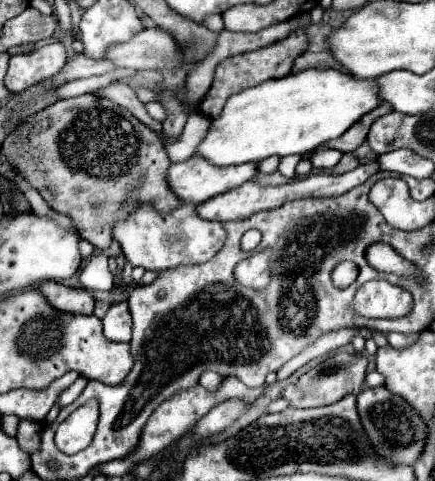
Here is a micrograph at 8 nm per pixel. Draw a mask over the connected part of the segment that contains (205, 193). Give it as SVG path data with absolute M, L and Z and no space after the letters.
M190 157L188 161L172 163L168 169L166 181L168 181L168 187L172 189L172 193L180 201L200 205L216 195L222 195L234 187L240 187L242 183L250 181L254 175L256 175L256 163L244 163L244 165L234 165L234 167L214 167L212 163L206 163L206 159Z

